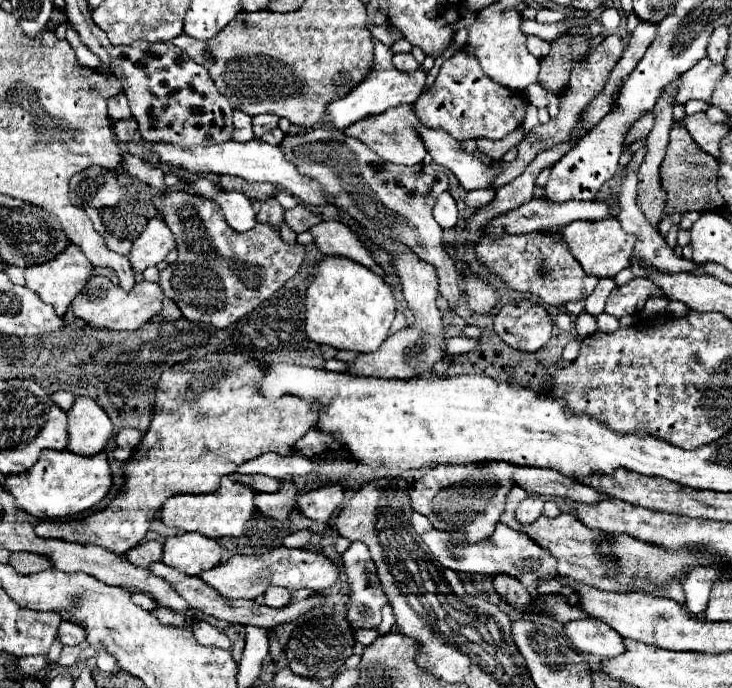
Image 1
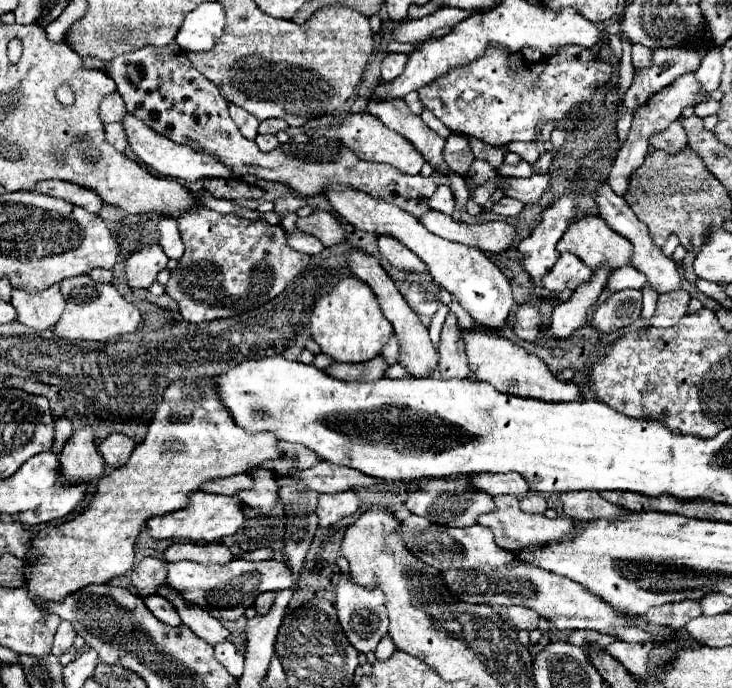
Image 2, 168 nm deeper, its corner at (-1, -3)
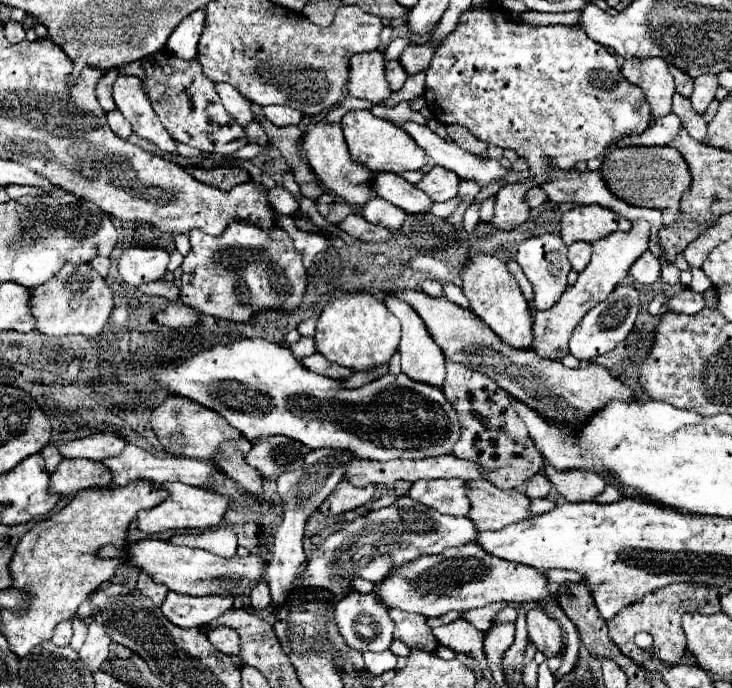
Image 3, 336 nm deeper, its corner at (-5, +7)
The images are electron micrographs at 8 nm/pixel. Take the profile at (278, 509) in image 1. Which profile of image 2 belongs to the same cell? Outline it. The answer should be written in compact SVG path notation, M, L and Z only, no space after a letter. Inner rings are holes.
M253 468L251 474L255 478L255 486L239 492L239 498L245 506L253 508L257 514L269 514L279 498L277 476L265 468Z

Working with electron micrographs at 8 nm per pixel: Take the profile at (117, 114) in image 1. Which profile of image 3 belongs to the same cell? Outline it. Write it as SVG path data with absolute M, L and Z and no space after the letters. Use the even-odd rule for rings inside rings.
M109 70L109 72L105 72L105 76L103 76L103 78L99 80L99 84L97 84L97 100L99 100L99 104L101 104L101 108L103 108L105 112L115 110L111 86L113 86L117 74L119 74L117 70Z

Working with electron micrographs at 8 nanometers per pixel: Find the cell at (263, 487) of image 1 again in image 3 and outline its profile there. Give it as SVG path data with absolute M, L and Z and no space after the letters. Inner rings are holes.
M131 444L119 456L111 456L111 458L103 460L103 466L107 466L107 470L111 472L115 486L127 486L127 484L139 482L139 480L157 482L157 484L183 482L183 484L191 484L191 486L209 486L211 472L215 468L213 462L203 462L203 460L193 460L193 458L175 458L175 456L155 458L149 452L145 452L137 446L131 446Z

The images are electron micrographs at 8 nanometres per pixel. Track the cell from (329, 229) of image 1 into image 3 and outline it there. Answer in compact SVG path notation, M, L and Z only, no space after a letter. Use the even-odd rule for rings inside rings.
M385 294L385 296L383 296L383 302L385 302L385 306L399 318L401 328L403 328L401 344L399 344L403 374L409 376L411 380L427 382L427 384L431 384L431 386L441 388L441 386L443 386L443 380L445 380L445 358L443 358L443 352L439 350L439 346L433 342L433 338L427 336L427 328L425 328L423 320L417 316L415 310L409 308L409 304L397 300L395 296Z

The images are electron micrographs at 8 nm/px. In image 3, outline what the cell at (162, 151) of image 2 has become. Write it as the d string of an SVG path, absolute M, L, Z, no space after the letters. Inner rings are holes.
M119 74L117 80L115 80L115 84L113 84L113 98L115 98L117 108L131 122L133 132L137 136L153 142L155 146L159 146L165 152L177 154L175 140L163 128L163 124L159 122L157 114L151 108L151 100L145 94L145 90L143 90L141 84L143 82L137 76Z

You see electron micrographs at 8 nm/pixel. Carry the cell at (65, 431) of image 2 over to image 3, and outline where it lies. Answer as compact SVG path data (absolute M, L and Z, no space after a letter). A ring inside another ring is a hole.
M47 446L47 448L43 448L43 450L41 450L41 456L43 456L43 460L45 460L47 472L49 472L49 474L53 474L53 472L55 472L55 468L59 466L59 460L61 460L57 446Z

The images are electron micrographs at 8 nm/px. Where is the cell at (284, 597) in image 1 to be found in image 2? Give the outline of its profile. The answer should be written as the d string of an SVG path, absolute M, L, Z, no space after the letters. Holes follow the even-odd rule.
M263 592L263 594L259 594L259 596L255 598L255 602L253 602L255 610L257 610L259 614L267 614L267 610L269 610L271 604L273 604L273 598L275 598L273 592Z

